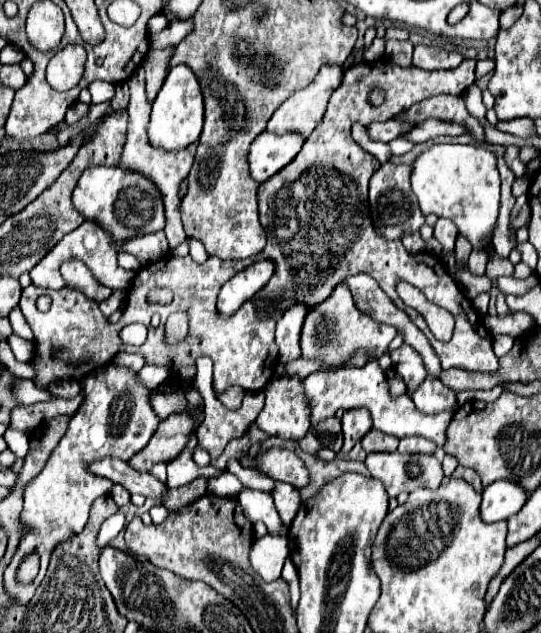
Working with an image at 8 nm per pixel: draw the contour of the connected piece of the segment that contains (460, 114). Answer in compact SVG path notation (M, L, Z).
M433 96L425 102L419 102L417 106L411 106L405 114L401 114L401 118L397 120L409 120L409 122L423 122L427 118L437 118L437 120L445 120L445 122L457 122L465 128L469 128L471 136L477 140L483 140L483 126L481 122L471 116L465 108L465 102L461 96Z

